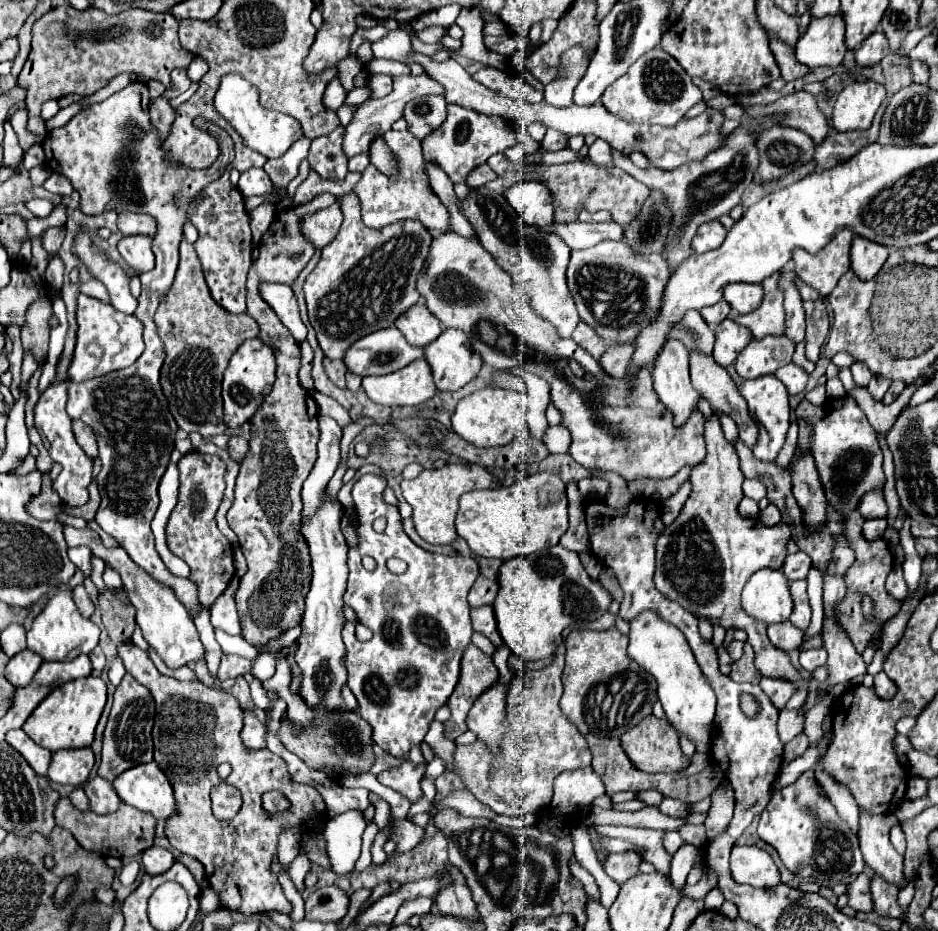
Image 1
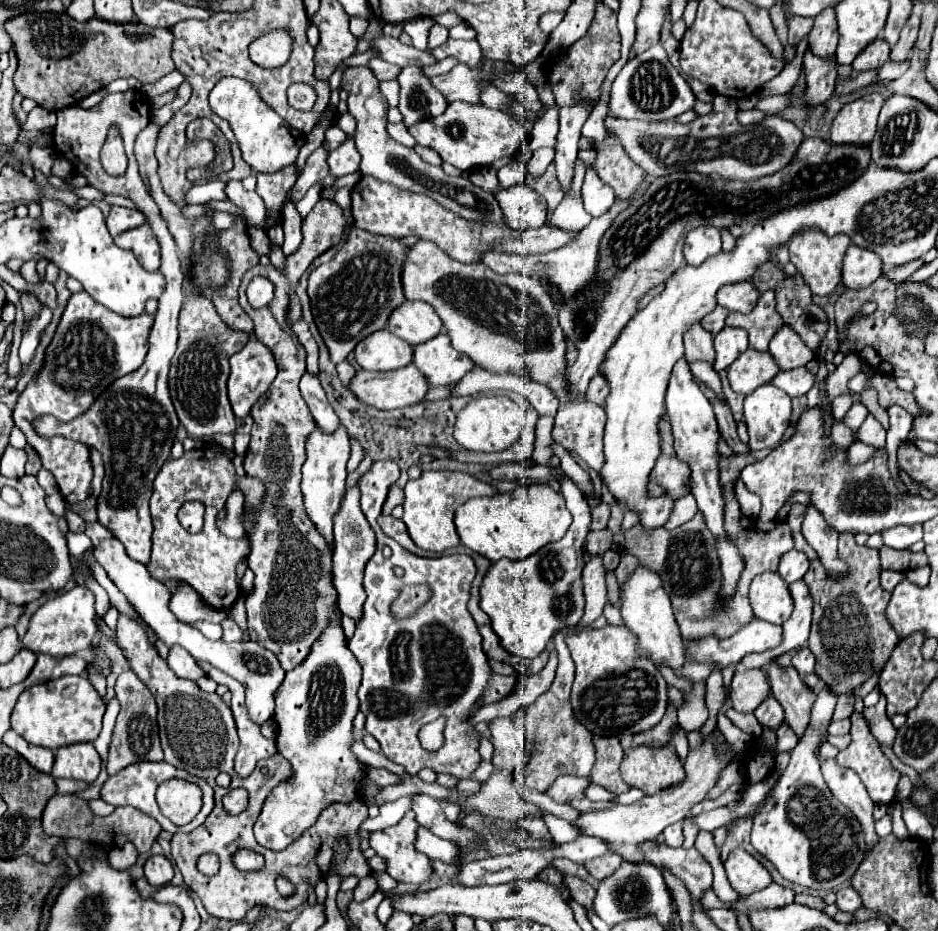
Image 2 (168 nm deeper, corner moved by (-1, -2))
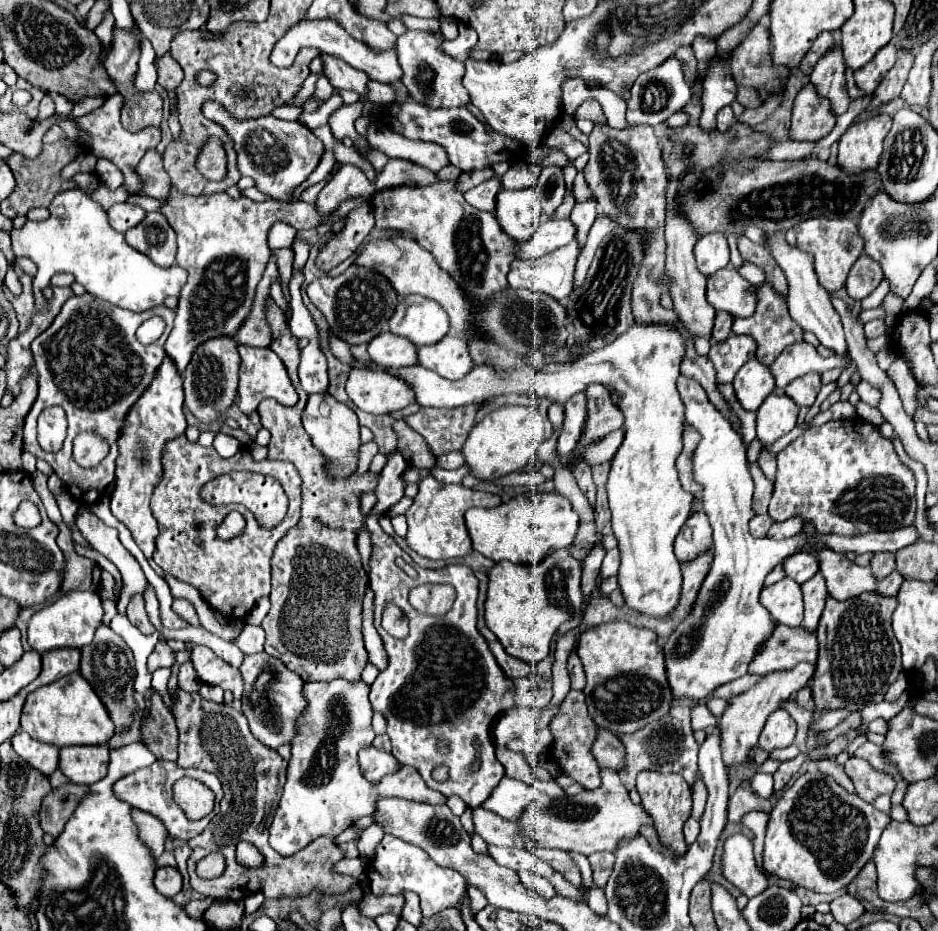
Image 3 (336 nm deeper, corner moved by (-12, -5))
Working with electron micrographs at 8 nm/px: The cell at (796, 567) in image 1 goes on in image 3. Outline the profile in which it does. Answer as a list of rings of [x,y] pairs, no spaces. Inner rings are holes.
[[[798,552],[784,562],[784,570],[788,578],[796,580],[798,584],[804,584],[818,572],[818,560],[808,552]]]

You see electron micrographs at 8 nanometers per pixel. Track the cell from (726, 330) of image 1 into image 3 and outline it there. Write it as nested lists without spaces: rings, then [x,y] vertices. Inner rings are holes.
[[[730,334],[726,340],[712,344],[708,358],[716,368],[718,384],[732,382],[736,372],[756,356],[756,342],[752,336]]]

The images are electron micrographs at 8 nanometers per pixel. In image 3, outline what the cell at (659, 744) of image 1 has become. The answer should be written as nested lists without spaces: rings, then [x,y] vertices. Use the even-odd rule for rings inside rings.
[[[644,770],[644,772],[638,774],[636,790],[642,796],[642,806],[646,808],[646,812],[656,822],[656,830],[658,830],[660,840],[666,846],[670,846],[670,850],[674,850],[676,854],[684,856],[686,842],[684,842],[682,826],[690,818],[690,808],[692,808],[692,790],[690,790],[690,784],[684,782],[684,778],[680,778],[680,774],[660,774],[660,772]]]

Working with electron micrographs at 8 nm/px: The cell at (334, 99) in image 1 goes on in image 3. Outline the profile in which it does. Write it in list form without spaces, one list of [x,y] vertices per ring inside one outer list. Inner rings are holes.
[[[274,222],[268,232],[268,246],[272,250],[276,248],[290,248],[296,236],[296,228],[286,222]]]

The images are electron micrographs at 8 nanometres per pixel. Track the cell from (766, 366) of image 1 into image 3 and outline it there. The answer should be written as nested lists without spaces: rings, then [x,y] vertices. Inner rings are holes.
[[[748,360],[734,378],[734,392],[746,410],[758,410],[768,394],[776,390],[776,380],[760,360]]]

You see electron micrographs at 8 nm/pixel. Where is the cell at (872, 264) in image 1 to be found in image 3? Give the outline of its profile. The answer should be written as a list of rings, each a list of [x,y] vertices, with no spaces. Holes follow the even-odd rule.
[[[862,254],[854,262],[854,266],[852,266],[850,274],[848,274],[846,290],[848,290],[850,298],[862,300],[862,298],[866,298],[868,294],[872,294],[878,288],[882,278],[884,278],[884,272],[882,272],[880,264],[874,262],[872,258],[868,258],[866,254]]]

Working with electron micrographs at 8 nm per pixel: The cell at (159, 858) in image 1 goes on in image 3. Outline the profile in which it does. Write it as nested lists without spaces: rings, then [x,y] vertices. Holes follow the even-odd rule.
[[[164,866],[164,868],[158,868],[156,870],[156,876],[154,876],[154,886],[160,894],[172,898],[180,892],[182,888],[182,874],[172,868],[172,866]]]

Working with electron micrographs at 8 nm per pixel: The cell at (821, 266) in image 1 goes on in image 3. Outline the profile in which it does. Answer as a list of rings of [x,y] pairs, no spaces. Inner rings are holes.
[[[810,218],[800,224],[798,232],[798,248],[802,252],[812,254],[814,258],[814,272],[818,276],[818,282],[830,292],[838,292],[846,284],[846,276],[850,272],[850,266],[858,260],[858,256],[864,250],[864,240],[860,238],[856,230],[856,222],[842,218],[842,220],[828,220],[828,218]]]

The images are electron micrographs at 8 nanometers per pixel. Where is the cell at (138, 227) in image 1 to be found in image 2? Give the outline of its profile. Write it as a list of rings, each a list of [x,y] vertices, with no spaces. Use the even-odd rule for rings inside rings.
[[[111,205],[109,215],[107,215],[107,229],[109,229],[111,237],[117,237],[121,231],[139,227],[143,221],[145,221],[145,215],[141,215],[141,211]]]

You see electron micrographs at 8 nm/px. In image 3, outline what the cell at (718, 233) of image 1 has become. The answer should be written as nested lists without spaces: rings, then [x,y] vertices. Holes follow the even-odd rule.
[[[706,234],[694,246],[698,270],[706,276],[712,276],[716,270],[722,270],[730,262],[730,250],[724,234]]]

